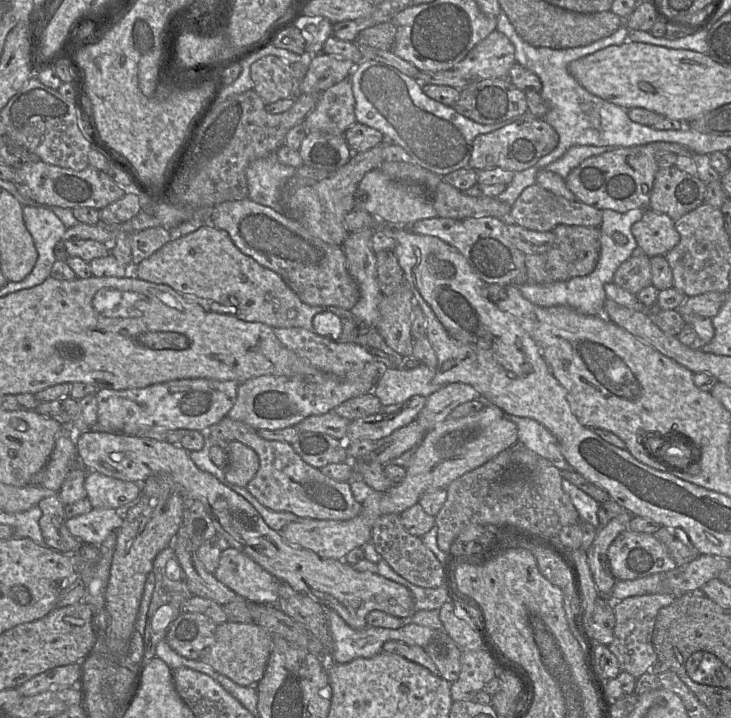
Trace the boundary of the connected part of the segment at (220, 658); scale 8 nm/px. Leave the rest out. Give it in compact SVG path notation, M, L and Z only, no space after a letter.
M225 622L217 626L214 639L199 660L241 686L254 686L263 677L272 649L272 636L255 623Z

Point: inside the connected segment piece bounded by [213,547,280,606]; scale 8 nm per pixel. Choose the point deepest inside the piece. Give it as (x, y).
(237, 571)

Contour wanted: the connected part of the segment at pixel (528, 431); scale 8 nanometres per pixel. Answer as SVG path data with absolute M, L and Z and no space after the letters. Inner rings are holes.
M506 413L503 417L516 425L517 445L536 453L560 471L574 471L562 455L557 439L542 424L530 418L521 418Z

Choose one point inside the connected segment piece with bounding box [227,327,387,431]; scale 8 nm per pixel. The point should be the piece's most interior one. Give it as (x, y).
(330, 372)

